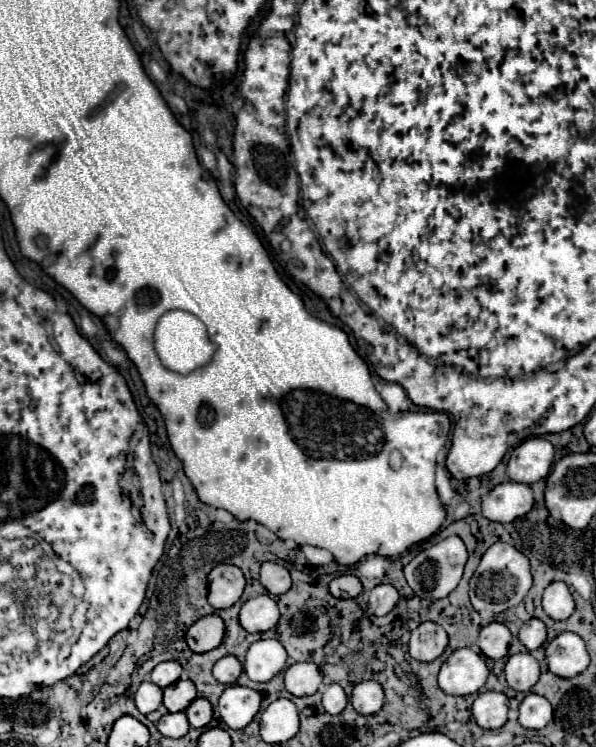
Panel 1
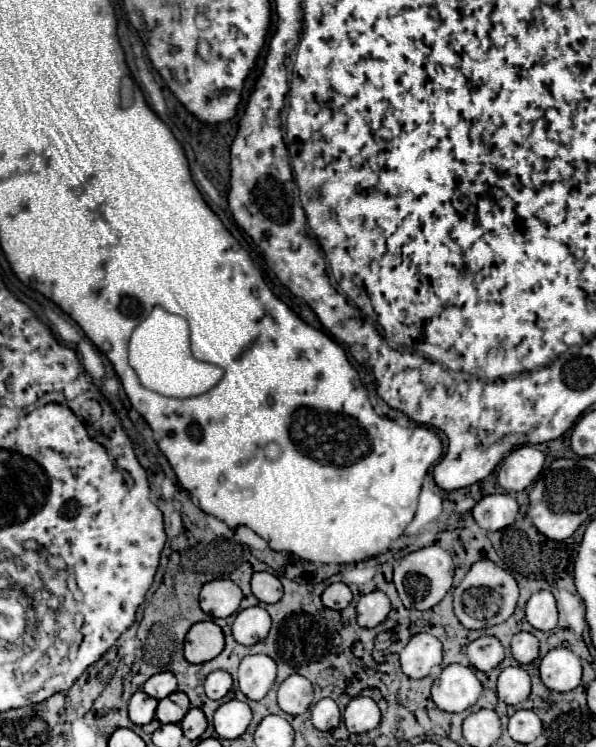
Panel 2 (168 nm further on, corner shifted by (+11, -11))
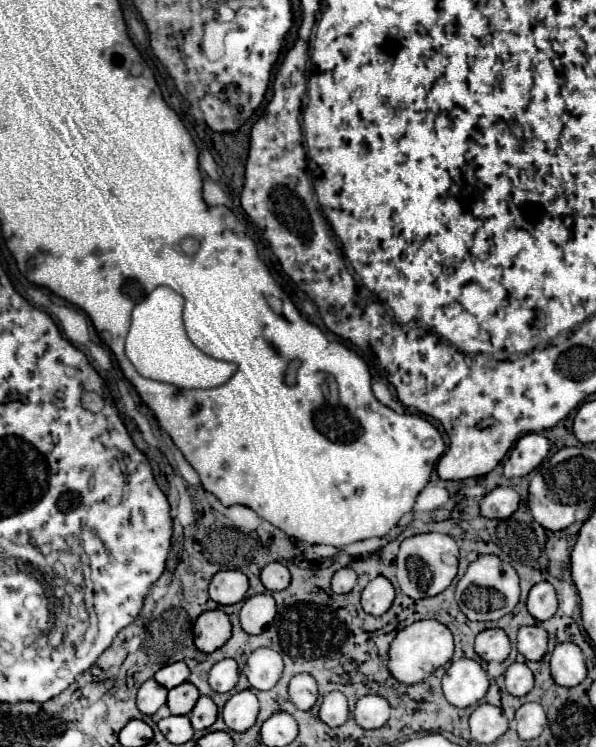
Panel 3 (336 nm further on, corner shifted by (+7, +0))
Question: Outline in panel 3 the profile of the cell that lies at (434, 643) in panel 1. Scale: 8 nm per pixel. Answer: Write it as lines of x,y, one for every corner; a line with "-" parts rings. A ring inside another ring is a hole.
418,620
410,626
402,628
390,644
388,650
388,672
394,680
402,684
420,684
424,682
434,670
448,664
454,654
454,638
452,632
440,624
438,620

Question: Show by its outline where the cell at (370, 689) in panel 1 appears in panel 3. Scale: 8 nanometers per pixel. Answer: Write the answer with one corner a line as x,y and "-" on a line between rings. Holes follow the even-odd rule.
364,696
356,702
354,708
354,720
366,728
376,730
382,728
390,718
390,706
382,696

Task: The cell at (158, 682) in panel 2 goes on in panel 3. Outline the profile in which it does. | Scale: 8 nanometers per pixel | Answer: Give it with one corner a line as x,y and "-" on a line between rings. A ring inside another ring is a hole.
174,662
174,664
170,664
170,666
160,668
160,670
156,672
154,680
156,680
158,684
162,684
164,688
168,688
168,690
170,690
170,688
174,688
174,686
178,686
178,684
186,682
186,680
188,680
188,676
190,676
188,666
186,666
184,662

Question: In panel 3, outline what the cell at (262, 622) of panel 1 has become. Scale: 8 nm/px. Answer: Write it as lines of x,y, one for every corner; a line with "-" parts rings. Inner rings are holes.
256,594
248,598
240,610
240,624
246,634
264,632
276,616
276,602
270,594

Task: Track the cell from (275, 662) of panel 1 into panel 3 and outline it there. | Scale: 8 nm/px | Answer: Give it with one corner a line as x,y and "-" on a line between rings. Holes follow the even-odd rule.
258,648
248,658
248,682
256,690
270,690
282,676
282,656
272,648

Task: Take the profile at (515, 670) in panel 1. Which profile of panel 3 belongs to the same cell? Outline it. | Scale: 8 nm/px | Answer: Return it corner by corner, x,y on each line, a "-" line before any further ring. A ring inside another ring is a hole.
520,662
510,664
510,668
506,670
504,678
506,678
508,692
512,696
518,696
518,698
526,696
532,690
532,686
534,686
534,674
532,674
532,670
526,664
520,664

